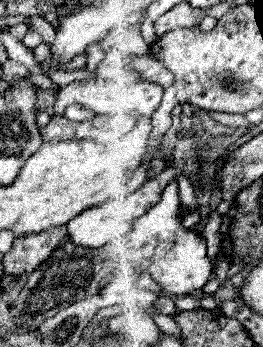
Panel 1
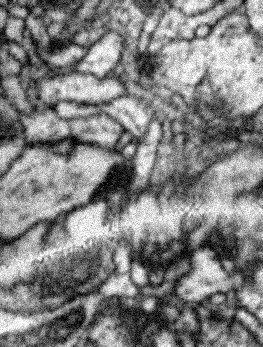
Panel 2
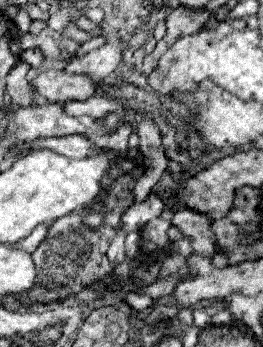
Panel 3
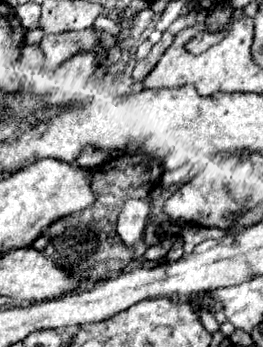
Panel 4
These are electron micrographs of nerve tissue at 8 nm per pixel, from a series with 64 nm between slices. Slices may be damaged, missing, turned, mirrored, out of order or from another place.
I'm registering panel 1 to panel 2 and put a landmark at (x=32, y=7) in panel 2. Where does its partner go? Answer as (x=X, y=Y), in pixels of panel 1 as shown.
(x=41, y=13)

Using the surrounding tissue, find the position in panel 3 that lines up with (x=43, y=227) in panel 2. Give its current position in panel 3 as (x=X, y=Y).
(x=51, y=224)

